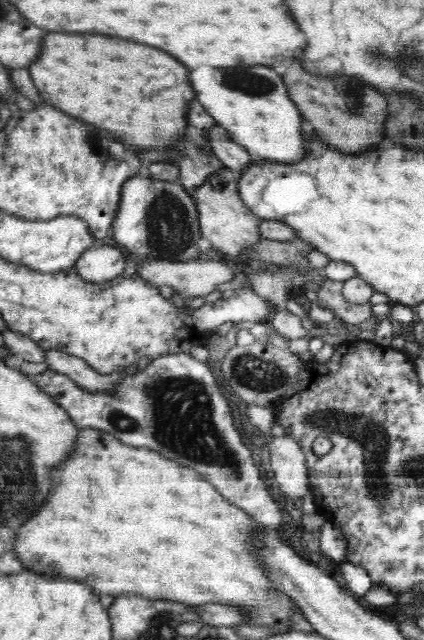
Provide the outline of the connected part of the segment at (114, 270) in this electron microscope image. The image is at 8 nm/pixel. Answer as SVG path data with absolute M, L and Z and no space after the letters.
M118 246L90 247L82 253L73 268L87 282L102 283L122 276L127 253Z

